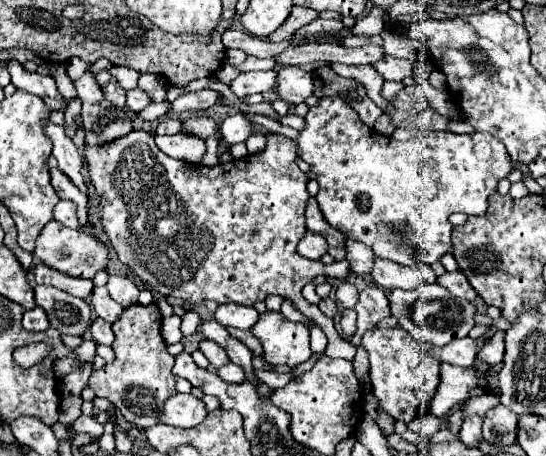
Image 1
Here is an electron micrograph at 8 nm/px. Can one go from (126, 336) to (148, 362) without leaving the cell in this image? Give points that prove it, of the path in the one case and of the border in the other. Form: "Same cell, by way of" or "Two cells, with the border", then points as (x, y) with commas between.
Same cell, by way of (135, 346)

